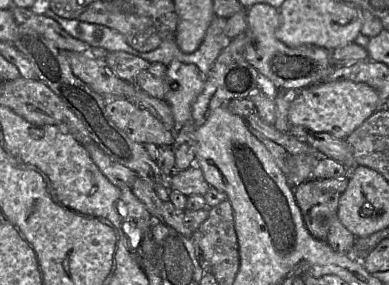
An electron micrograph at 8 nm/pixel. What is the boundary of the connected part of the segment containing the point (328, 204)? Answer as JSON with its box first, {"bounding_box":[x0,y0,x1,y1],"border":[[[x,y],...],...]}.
{"bounding_box":[293,179,341,240],"border":[[[310,179],[293,190],[308,232],[317,240],[327,239],[333,217],[337,215],[341,193],[323,191]]]}

